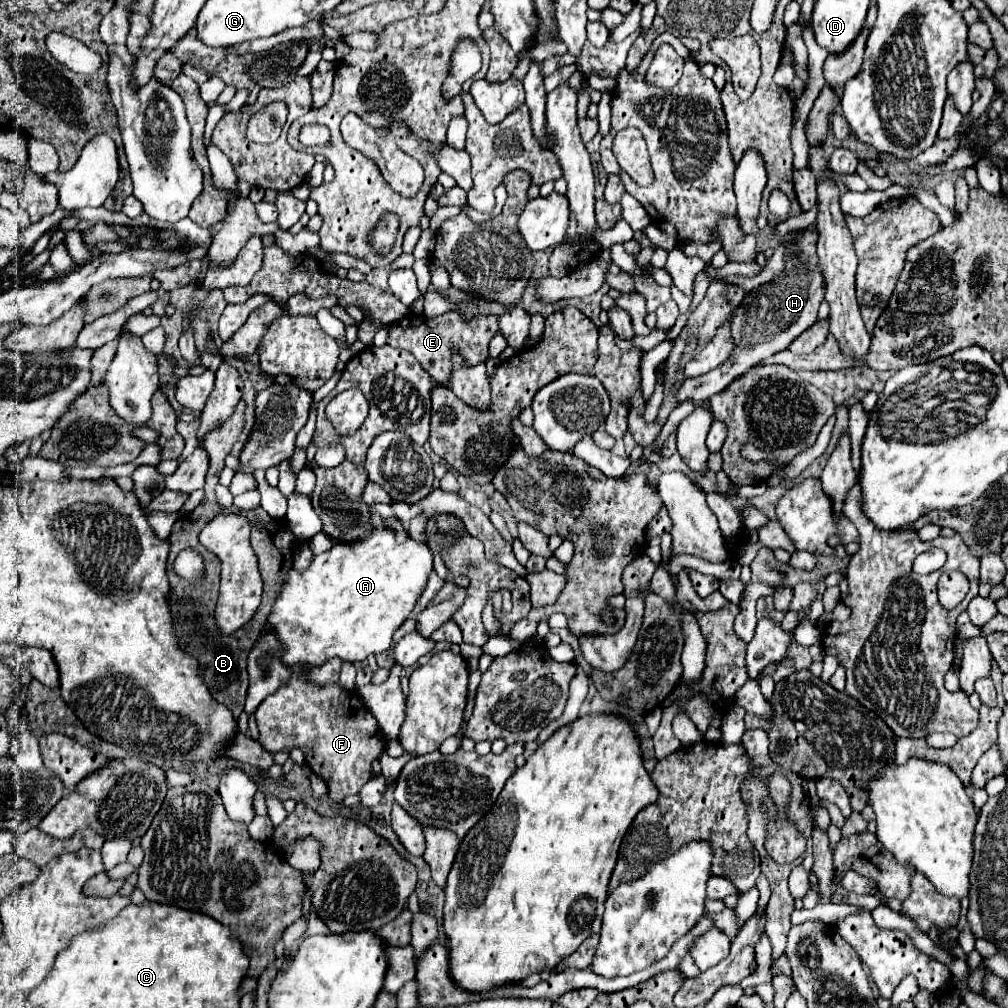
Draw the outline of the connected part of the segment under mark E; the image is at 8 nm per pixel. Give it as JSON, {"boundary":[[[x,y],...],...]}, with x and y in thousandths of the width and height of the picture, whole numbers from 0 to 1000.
{"boundary":[[[406,310],[404,313],[400,313],[400,317],[396,317],[396,321],[388,321],[388,323],[380,323],[384,325],[386,333],[384,339],[388,343],[394,345],[404,345],[420,363],[420,367],[432,377],[432,381],[436,383],[447,383],[447,353],[449,347],[455,347],[455,351],[461,355],[463,361],[475,361],[483,357],[483,345],[487,335],[493,329],[493,313],[485,312],[485,313],[475,313],[473,317],[461,319],[455,312],[445,310],[434,315],[424,315],[422,312],[412,312]]]}

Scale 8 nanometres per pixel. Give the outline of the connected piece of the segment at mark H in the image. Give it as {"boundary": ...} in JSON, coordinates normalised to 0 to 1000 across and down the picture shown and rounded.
{"boundary":[[[801,224],[777,234],[775,242],[785,242],[785,250],[779,252],[779,270],[775,270],[775,274],[769,276],[763,284],[757,282],[749,286],[749,290],[741,290],[737,294],[737,298],[725,312],[725,333],[729,341],[727,351],[709,367],[680,377],[670,393],[672,403],[680,397],[686,397],[689,403],[693,403],[703,393],[717,389],[717,385],[721,385],[729,375],[755,361],[763,353],[779,347],[795,329],[809,321],[811,308],[816,298],[816,272],[813,270],[813,256],[809,250],[811,236],[813,232],[809,230],[809,224]]]}

